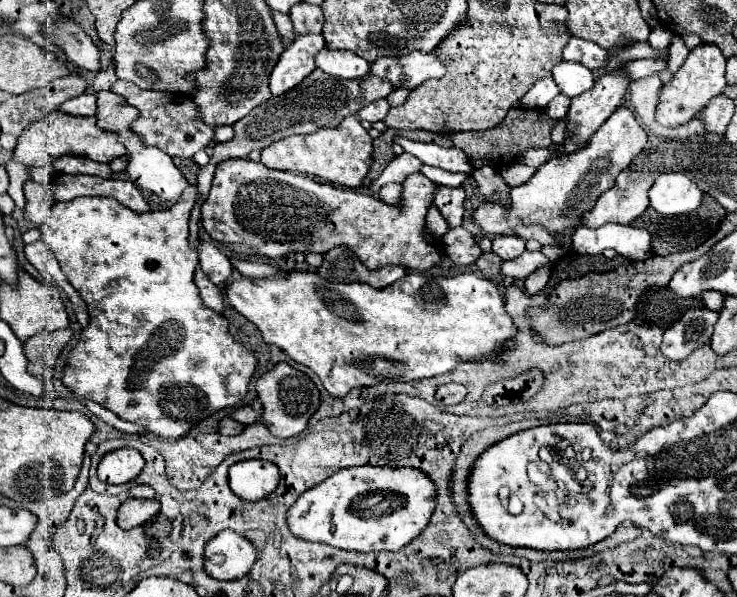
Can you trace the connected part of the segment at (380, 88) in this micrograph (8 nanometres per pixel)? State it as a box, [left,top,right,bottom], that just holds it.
[198,68,394,204]

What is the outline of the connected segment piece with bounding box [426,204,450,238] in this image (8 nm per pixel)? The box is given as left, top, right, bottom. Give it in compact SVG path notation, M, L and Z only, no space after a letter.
M430 204L430 208L428 208L426 226L432 230L432 234L434 234L436 238L442 238L442 236L450 230L450 226L446 224L446 220L442 220L442 216L440 216L440 212L438 212L438 208L436 208L434 204Z

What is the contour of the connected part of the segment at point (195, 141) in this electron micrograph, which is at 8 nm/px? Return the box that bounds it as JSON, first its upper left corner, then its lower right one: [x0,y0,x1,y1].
[112,80,214,158]

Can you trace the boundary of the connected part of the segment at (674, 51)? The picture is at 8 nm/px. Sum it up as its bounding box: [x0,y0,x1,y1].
[668,36,690,72]

